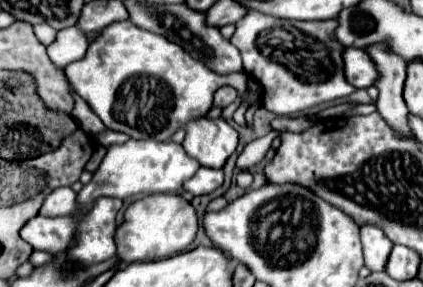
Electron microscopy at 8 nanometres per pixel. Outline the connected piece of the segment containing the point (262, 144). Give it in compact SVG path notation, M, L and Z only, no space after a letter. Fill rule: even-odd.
M271 131L269 135L251 141L251 143L243 149L243 153L239 155L239 159L237 159L237 167L239 167L239 169L245 169L245 167L251 167L251 165L259 163L259 161L265 157L267 149L271 147L271 141L273 141L275 137L279 137L279 135L281 135L279 131Z

